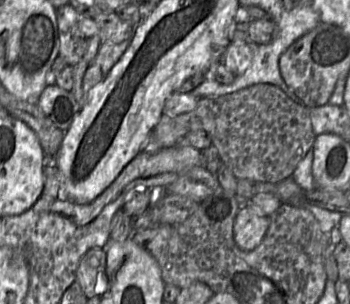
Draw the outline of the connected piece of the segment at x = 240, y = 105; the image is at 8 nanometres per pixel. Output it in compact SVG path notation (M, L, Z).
M258 83L240 91L218 97L200 98L196 108L178 116L163 114L153 133L162 148L170 148L185 138L193 130L204 129L219 150L221 161L238 179L278 183L292 176L295 168L312 149L315 141L309 108L293 101L281 88L270 83Z

